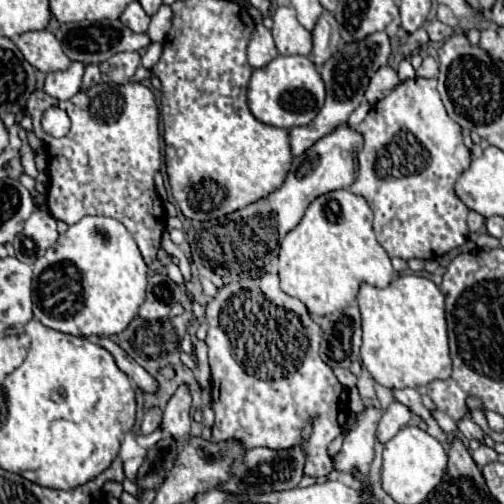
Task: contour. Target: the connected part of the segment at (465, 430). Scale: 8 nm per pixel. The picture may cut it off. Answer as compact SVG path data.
M466 414L462 420L458 420L458 430L462 432L462 436L464 438L476 438L476 440L480 440L482 442L482 436L484 436L484 432L482 432L482 428Z

